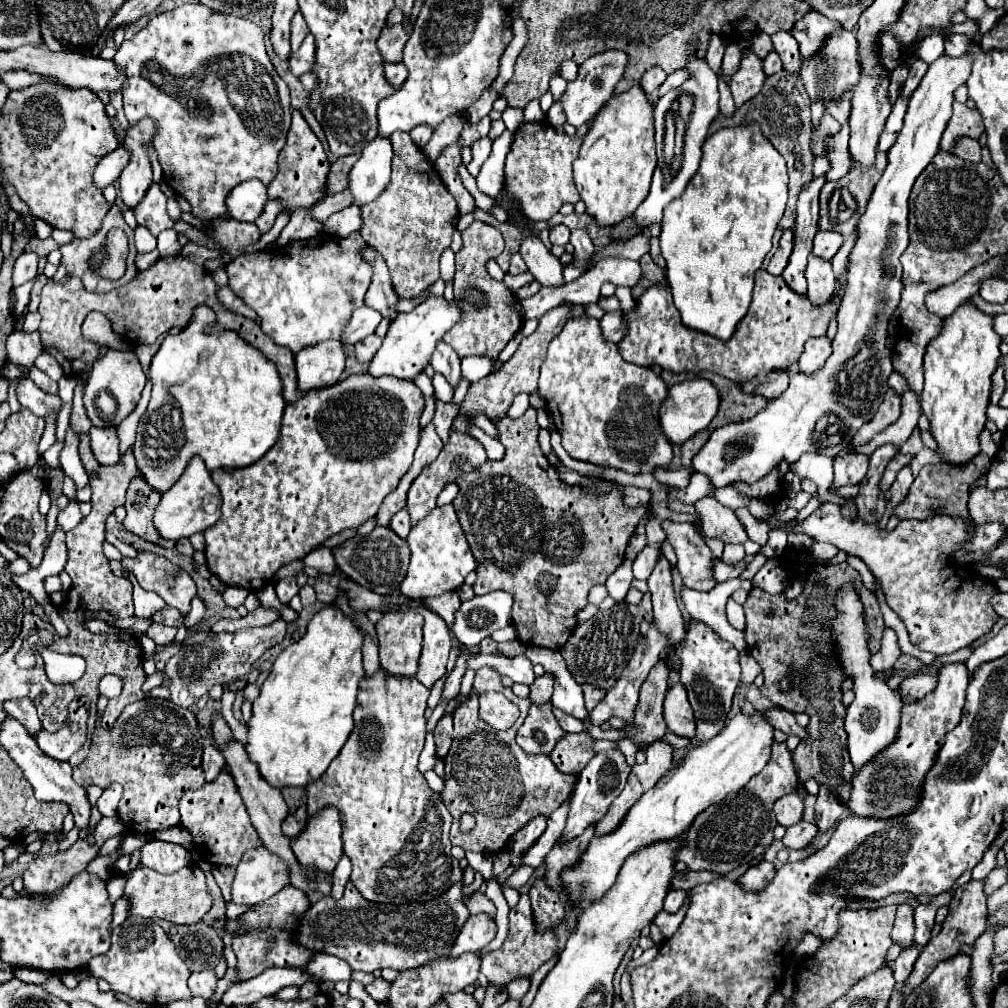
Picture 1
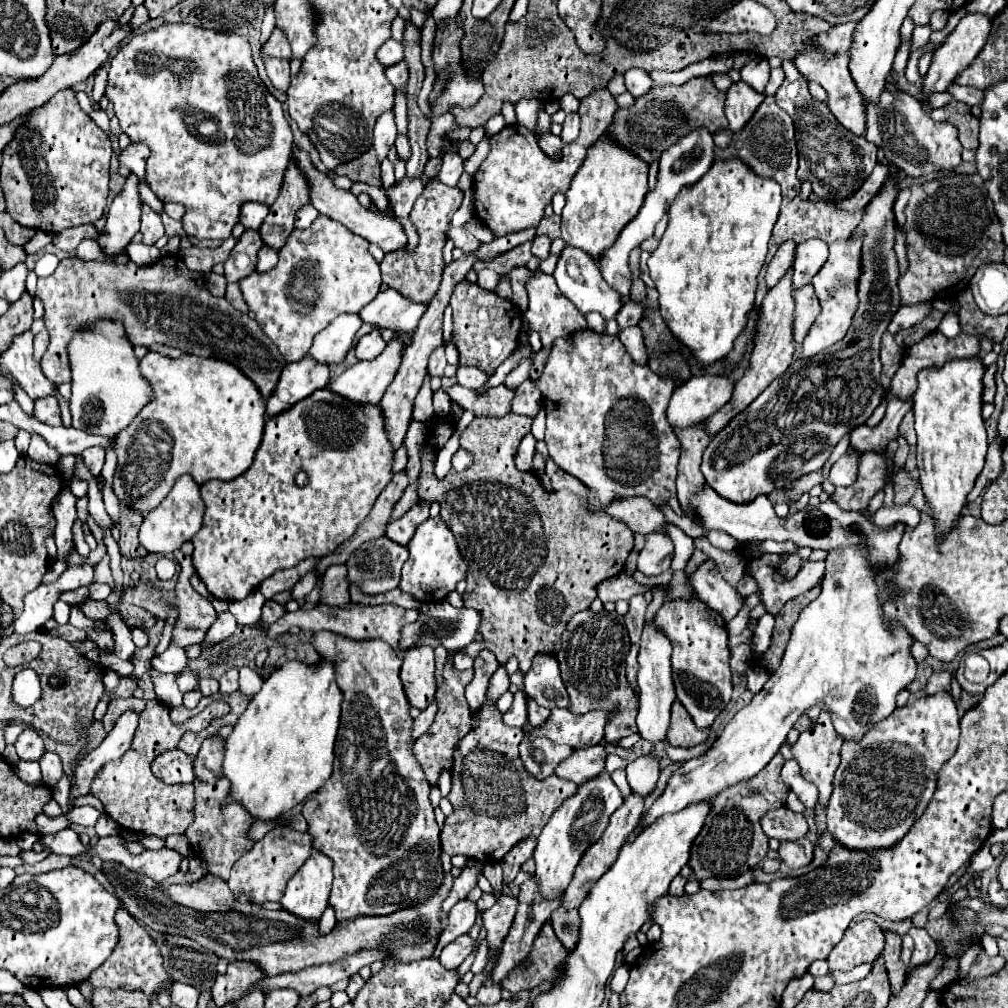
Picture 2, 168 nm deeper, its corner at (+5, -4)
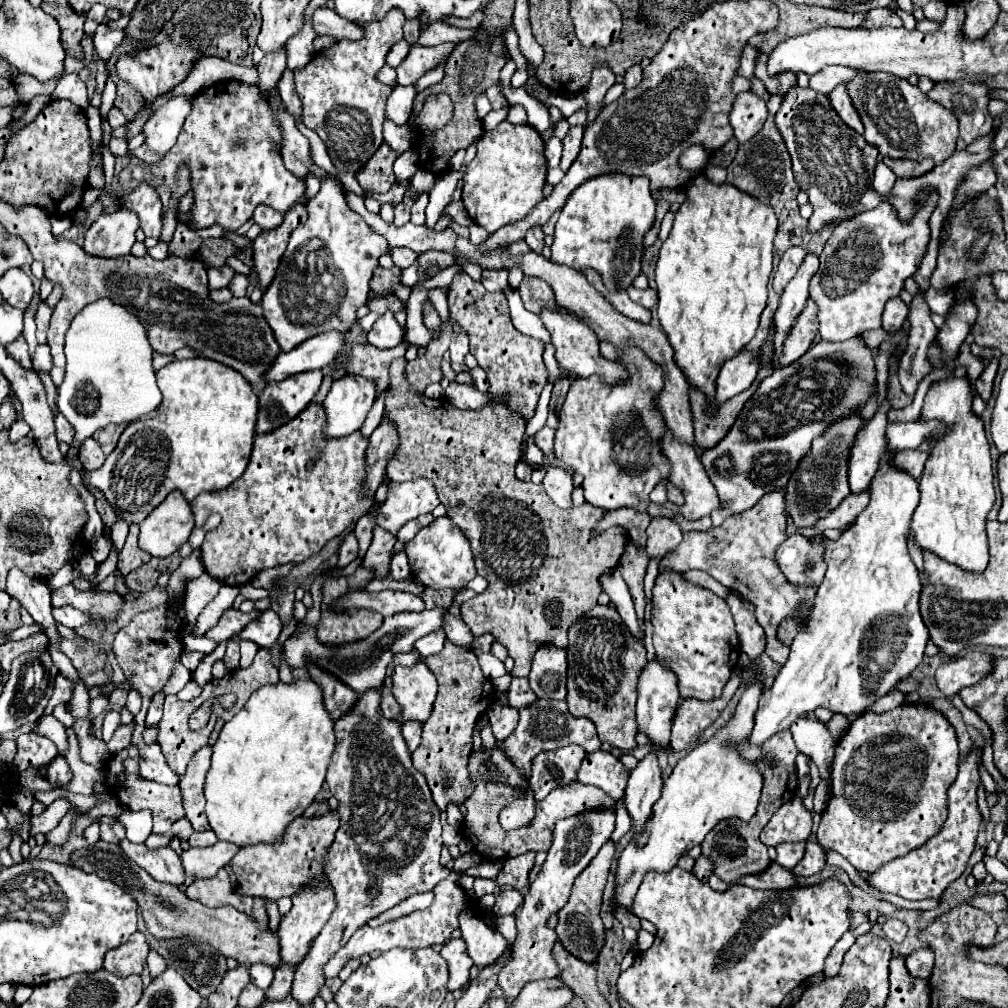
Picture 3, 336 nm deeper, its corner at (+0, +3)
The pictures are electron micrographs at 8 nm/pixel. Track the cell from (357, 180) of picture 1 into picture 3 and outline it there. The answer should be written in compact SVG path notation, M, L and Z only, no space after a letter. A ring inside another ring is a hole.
M396 86L388 96L386 120L392 120L394 124L406 124L412 112L414 96L416 96L414 86Z

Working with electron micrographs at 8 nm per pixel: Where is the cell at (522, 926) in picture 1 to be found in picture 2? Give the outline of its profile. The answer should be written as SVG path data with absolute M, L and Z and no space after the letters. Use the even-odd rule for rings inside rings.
M501 895L495 905L487 911L483 911L483 927L487 929L487 943L491 949L501 947L503 939L507 937L507 931L513 923L513 913L517 909L517 899L509 895Z

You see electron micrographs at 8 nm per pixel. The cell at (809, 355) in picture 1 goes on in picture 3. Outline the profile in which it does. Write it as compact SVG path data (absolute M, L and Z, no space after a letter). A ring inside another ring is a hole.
M930 194L924 206L918 206L912 222L902 222L892 204L880 204L836 226L820 254L820 268L810 280L810 296L820 306L820 336L826 342L844 342L860 332L880 328L884 304L898 296L904 280L916 272L916 264L930 240L928 218L936 206L936 194Z

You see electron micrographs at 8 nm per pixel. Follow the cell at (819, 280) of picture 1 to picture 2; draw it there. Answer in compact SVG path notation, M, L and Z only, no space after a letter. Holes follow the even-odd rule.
M805 285L795 291L795 343L797 345L803 343L819 311L821 311L821 305L811 285Z

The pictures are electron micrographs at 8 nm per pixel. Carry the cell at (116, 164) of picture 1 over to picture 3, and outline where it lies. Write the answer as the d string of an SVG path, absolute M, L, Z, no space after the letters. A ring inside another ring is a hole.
M176 96L160 110L156 110L140 132L144 136L144 144L148 146L148 150L154 154L166 154L176 144L176 138L188 112L190 98L186 96Z

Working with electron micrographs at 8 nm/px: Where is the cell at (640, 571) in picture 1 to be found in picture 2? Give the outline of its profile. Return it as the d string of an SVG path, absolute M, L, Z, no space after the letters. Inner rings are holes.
M655 533L645 537L645 547L639 553L637 569L645 575L659 575L671 567L673 543L667 535Z

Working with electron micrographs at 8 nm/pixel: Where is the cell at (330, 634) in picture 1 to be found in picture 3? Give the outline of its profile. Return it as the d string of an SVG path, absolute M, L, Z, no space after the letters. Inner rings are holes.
M296 678L290 684L278 682L258 688L244 710L224 724L218 742L214 744L212 766L206 774L204 786L210 828L220 840L234 842L238 846L278 840L288 822L302 816L302 812L314 802L324 784L334 748L334 720L324 708L322 688L314 680Z

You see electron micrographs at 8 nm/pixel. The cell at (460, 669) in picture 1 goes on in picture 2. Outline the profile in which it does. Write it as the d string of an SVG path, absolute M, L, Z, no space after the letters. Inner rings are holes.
M431 703L431 705L415 719L415 723L413 723L413 739L411 739L411 741L419 739L419 737L429 729L429 725L431 725L433 719L435 719L435 713L437 713L437 703Z

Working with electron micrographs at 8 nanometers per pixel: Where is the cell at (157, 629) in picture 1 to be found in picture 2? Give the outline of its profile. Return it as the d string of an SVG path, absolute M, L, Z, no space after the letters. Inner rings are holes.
M175 551L173 555L175 555L177 563L181 565L181 573L177 575L177 585L175 585L179 623L175 625L173 641L181 647L187 647L187 645L203 641L211 623L217 619L217 613L211 607L211 603L207 599L203 599L189 583L189 577L195 573L191 557L183 555L181 551Z

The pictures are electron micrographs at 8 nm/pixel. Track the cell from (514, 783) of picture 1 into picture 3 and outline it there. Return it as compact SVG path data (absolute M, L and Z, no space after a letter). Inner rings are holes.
M496 742L494 748L474 750L468 758L468 772L470 772L472 784L474 784L474 792L464 800L466 816L464 816L460 830L462 830L462 836L474 846L474 850L478 854L482 854L482 858L502 860L502 858L520 856L528 850L534 850L534 852L548 850L552 844L552 828L554 828L556 820L574 816L576 812L584 812L588 808L614 808L614 800L608 800L608 796L604 792L600 792L600 788L572 782L568 786L554 788L544 800L536 802L536 816L532 818L532 824L506 832L498 822L498 814L502 812L502 808L508 802L522 798L524 778L520 776L520 772L512 764L512 760L508 756L504 756L504 752L500 748L502 748L502 742Z

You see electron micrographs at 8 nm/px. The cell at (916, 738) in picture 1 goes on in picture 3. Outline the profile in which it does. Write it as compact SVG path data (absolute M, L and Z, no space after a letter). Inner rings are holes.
M906 702L884 714L866 712L864 716L858 716L836 746L830 802L818 826L820 846L840 852L856 870L866 874L922 846L946 820L946 788L958 774L958 758L960 750L956 730L930 702Z

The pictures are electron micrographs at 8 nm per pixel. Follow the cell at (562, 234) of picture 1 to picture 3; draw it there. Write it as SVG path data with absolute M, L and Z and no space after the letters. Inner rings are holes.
M530 228L528 230L528 234L526 234L526 244L534 250L534 252L542 252L542 248L544 248L544 232L542 232L542 228Z

